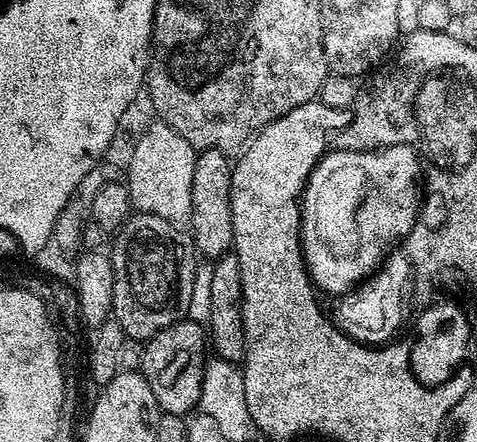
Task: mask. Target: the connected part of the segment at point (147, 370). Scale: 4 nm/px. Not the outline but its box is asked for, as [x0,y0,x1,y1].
[139,320,207,416]

